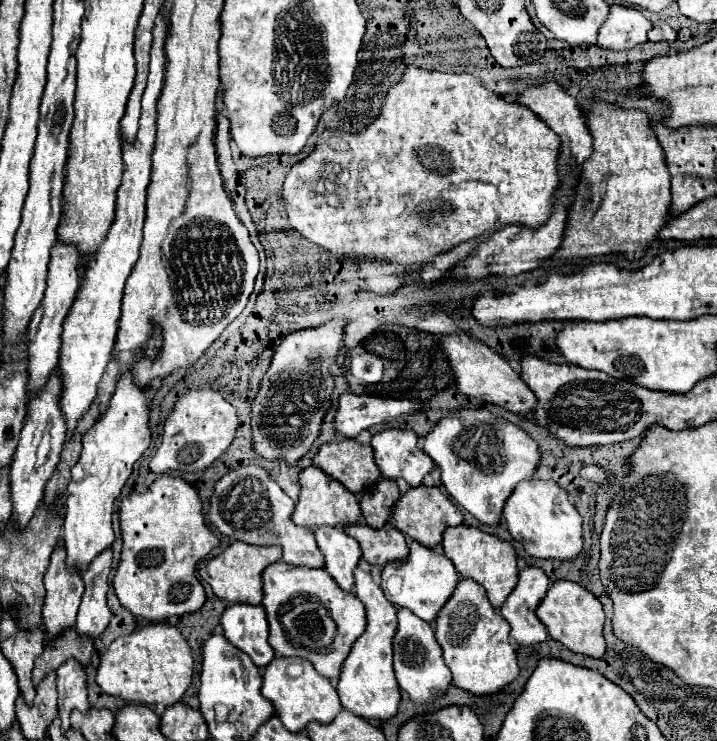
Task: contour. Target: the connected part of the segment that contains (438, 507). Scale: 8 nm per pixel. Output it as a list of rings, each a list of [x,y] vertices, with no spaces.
[[[417,486],[417,488],[411,488],[407,494],[403,494],[401,500],[395,504],[391,522],[407,538],[413,538],[413,540],[417,540],[419,544],[423,544],[427,548],[435,548],[435,546],[441,544],[445,528],[459,526],[463,522],[463,514],[461,514],[461,510],[439,488]]]

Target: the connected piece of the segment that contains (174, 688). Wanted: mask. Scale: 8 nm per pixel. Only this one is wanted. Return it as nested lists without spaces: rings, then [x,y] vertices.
[[[149,624],[111,642],[101,656],[97,684],[105,694],[119,696],[135,704],[171,706],[181,700],[191,684],[193,656],[183,634],[169,624]]]

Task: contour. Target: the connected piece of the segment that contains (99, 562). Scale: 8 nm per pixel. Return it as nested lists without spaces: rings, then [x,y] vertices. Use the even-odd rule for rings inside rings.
[[[111,548],[101,552],[83,574],[85,592],[77,614],[77,632],[97,638],[109,624],[111,612],[107,608],[107,576],[111,572]]]

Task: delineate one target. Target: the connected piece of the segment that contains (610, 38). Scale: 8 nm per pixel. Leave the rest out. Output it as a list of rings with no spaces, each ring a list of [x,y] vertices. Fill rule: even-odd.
[[[611,6],[607,22],[599,30],[597,44],[609,50],[627,50],[647,42],[647,32],[653,28],[651,20],[639,10],[627,6]]]

